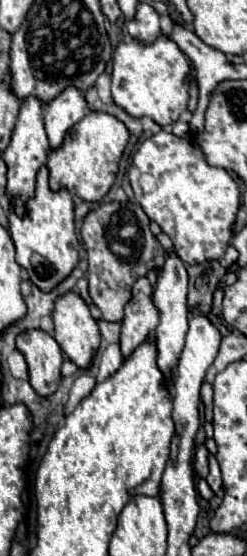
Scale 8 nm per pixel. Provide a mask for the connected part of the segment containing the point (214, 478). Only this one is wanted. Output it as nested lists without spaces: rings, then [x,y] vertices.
[[[214,454],[208,456],[208,462],[210,462],[210,474],[208,474],[206,482],[210,484],[210,488],[212,488],[214,492],[218,492],[218,490],[222,488],[222,476],[220,476],[220,468],[218,468],[218,462],[216,462]]]

